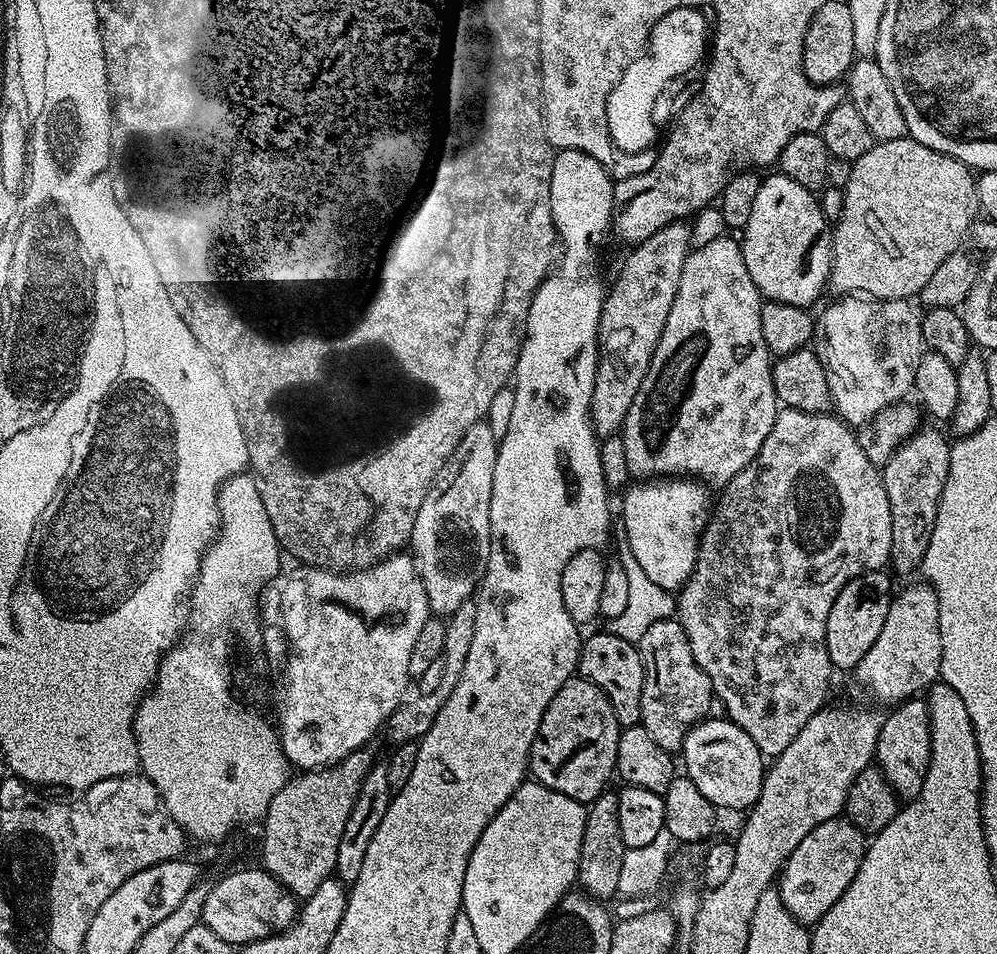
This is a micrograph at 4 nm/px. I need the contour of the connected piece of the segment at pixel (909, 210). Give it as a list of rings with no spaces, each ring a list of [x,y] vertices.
[[[905,138],[905,139],[902,139],[902,140],[895,140],[895,141],[894,141],[894,142],[876,142],[876,143],[873,143],[873,145],[872,145],[872,148],[871,148],[871,149],[870,149],[870,150],[866,150],[866,154],[862,154],[862,158],[858,158],[858,159],[857,159],[857,160],[856,160],[856,161],[855,161],[855,162],[854,162],[854,163],[853,163],[853,165],[852,165],[852,173],[851,173],[851,174],[850,174],[850,182],[849,182],[849,183],[848,183],[848,185],[847,185],[847,186],[845,186],[845,188],[843,188],[843,190],[844,190],[844,205],[843,205],[843,206],[842,206],[842,214],[841,214],[841,215],[840,215],[840,219],[839,219],[839,220],[837,220],[837,221],[835,221],[835,224],[834,224],[834,231],[833,231],[833,234],[832,234],[832,274],[831,274],[831,277],[830,277],[830,288],[831,288],[831,291],[833,291],[833,290],[834,290],[834,291],[836,291],[836,294],[863,294],[863,295],[865,295],[865,296],[867,296],[867,297],[869,297],[869,298],[871,298],[871,299],[873,299],[873,300],[908,300],[908,299],[909,299],[909,298],[916,298],[916,297],[919,297],[919,294],[920,294],[920,292],[921,292],[921,291],[922,291],[922,289],[924,289],[924,287],[925,287],[925,286],[926,286],[926,282],[930,282],[930,274],[934,274],[934,270],[938,270],[938,266],[942,266],[942,262],[946,262],[946,258],[947,258],[947,257],[948,257],[948,255],[949,255],[949,254],[950,254],[950,253],[952,253],[952,251],[954,251],[954,249],[956,249],[956,248],[957,248],[957,246],[959,246],[959,244],[960,244],[960,243],[961,243],[961,242],[962,242],[962,241],[964,241],[964,235],[965,235],[965,234],[966,234],[966,233],[967,233],[967,232],[968,232],[968,227],[969,227],[969,226],[971,226],[971,225],[972,225],[972,224],[974,224],[974,223],[976,223],[976,221],[977,221],[977,219],[978,219],[978,213],[979,213],[979,212],[980,212],[980,211],[981,211],[981,206],[980,206],[980,199],[979,199],[979,198],[978,198],[978,190],[977,190],[977,189],[976,189],[976,181],[977,181],[977,177],[976,177],[976,176],[975,176],[975,175],[974,175],[974,172],[973,172],[973,169],[971,169],[971,168],[969,168],[969,167],[968,167],[968,165],[966,165],[966,164],[963,164],[963,162],[962,162],[962,161],[961,161],[961,160],[956,160],[956,159],[955,159],[955,158],[953,158],[953,156],[947,156],[947,155],[946,155],[946,154],[942,154],[942,153],[941,153],[941,152],[939,152],[939,151],[938,151],[938,150],[930,150],[930,146],[922,146],[922,142],[918,142],[918,141],[917,141],[917,140],[914,140],[914,139],[911,139],[911,138]]]

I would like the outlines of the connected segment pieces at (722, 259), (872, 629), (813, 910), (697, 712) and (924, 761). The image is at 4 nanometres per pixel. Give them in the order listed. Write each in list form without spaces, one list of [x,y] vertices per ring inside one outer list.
[[[725,234],[710,242],[693,247],[684,260],[678,278],[678,288],[672,299],[666,322],[662,326],[662,334],[652,352],[648,369],[639,386],[636,387],[636,393],[630,402],[630,410],[624,419],[622,435],[626,448],[626,466],[633,477],[695,478],[708,486],[713,486],[712,484],[726,485],[752,461],[754,454],[758,454],[758,450],[762,450],[762,442],[766,442],[766,434],[770,434],[770,426],[774,426],[778,401],[772,381],[774,360],[766,346],[766,338],[762,338],[762,310],[760,309],[762,297],[760,291],[754,286],[754,278],[750,278],[750,274],[746,270],[746,262],[740,249],[741,241],[739,239],[731,240],[730,236]]]
[[[873,570],[855,576],[834,598],[834,606],[830,606],[830,618],[826,618],[826,650],[830,654],[833,669],[848,668],[855,670],[858,662],[866,658],[870,646],[878,642],[878,634],[886,622],[886,614],[890,614],[890,606],[894,595],[893,577],[884,570]]]
[[[837,818],[822,822],[822,826],[814,826],[798,846],[790,854],[790,858],[780,869],[778,891],[784,908],[799,924],[815,926],[846,894],[846,886],[854,882],[854,874],[858,874],[858,866],[864,857],[866,847],[865,833],[853,826],[847,818]]]
[[[679,619],[663,620],[654,622],[646,634],[638,642],[642,666],[644,667],[644,677],[642,678],[642,714],[640,724],[662,746],[662,750],[676,754],[684,747],[684,739],[689,730],[699,724],[701,720],[709,715],[708,712],[714,705],[714,693],[710,678],[694,662],[694,650],[690,650],[690,638],[686,638],[686,630],[679,622]]]
[[[920,698],[897,703],[889,712],[892,713],[884,716],[884,725],[878,734],[874,760],[897,797],[907,802],[918,795],[922,782],[926,782],[926,770],[930,766],[930,714],[927,703]]]

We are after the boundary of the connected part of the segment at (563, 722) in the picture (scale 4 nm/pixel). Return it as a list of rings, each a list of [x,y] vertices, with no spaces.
[[[573,678],[564,683],[562,690],[554,694],[549,704],[544,705],[544,713],[539,722],[540,729],[528,753],[531,779],[558,794],[566,794],[566,798],[574,798],[582,805],[591,804],[609,787],[608,779],[613,779],[616,771],[618,738],[622,729],[618,718],[614,718],[614,706],[610,706],[606,694],[598,690],[593,680]]]

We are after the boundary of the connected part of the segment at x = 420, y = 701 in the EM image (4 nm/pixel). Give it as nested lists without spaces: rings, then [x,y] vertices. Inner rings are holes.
[[[475,599],[462,602],[458,610],[454,610],[451,616],[447,617],[445,623],[445,646],[442,655],[444,669],[442,670],[442,684],[438,690],[420,692],[416,697],[405,699],[403,704],[399,704],[394,710],[394,714],[388,719],[386,733],[394,743],[400,744],[403,740],[419,738],[427,734],[430,726],[434,726],[434,718],[438,718],[438,710],[446,706],[446,699],[454,692],[458,684],[458,678],[462,674],[462,666],[466,666],[466,654],[470,654],[470,641],[474,638],[474,616],[476,614]]]

